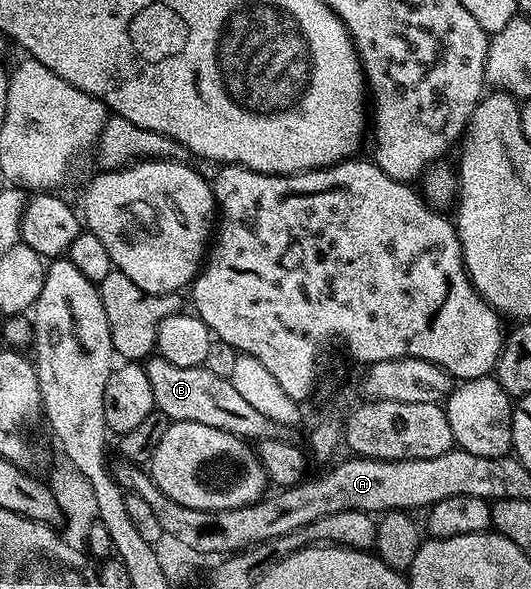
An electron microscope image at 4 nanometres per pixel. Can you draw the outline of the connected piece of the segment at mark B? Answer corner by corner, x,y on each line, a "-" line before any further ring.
153,356
144,363
144,368
147,380
151,382
154,407
174,422
207,424
207,428
219,428
246,440
286,437
286,427
275,424
275,420
251,408
235,384
231,384
228,378
215,376
215,372
208,370
205,365
179,368
179,364
171,364
166,358

